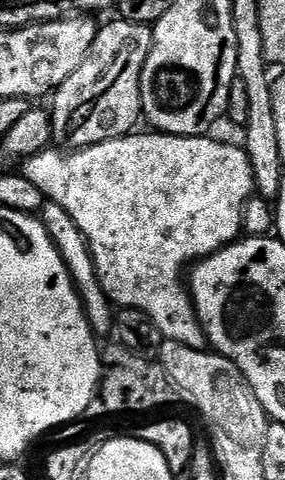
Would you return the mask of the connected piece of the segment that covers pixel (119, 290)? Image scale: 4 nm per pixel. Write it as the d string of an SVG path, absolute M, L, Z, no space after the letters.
M157 130L145 131L139 131L137 134L129 136L121 136L108 142L93 144L87 148L41 152L24 162L24 174L28 178L28 182L32 182L41 190L43 197L49 203L56 206L64 206L64 210L68 210L69 216L72 217L72 222L76 222L80 234L84 234L84 238L88 242L90 253L96 266L96 274L100 278L100 286L104 289L106 297L110 301L117 305L118 308L135 308L144 314L148 314L148 318L152 318L152 322L156 322L156 326L163 338L172 342L180 342L189 348L205 349L208 344L206 332L202 328L202 323L198 321L194 302L190 298L190 290L187 281L184 279L184 272L182 276L182 268L187 267L186 269L189 269L197 264L198 261L205 260L213 252L219 252L220 249L233 244L235 240L243 235L242 215L246 209L246 203L256 192L252 166L248 162L248 154L245 147L238 145L237 148L234 144L221 144L218 140L210 140L211 137L209 135L170 136L167 132Z

